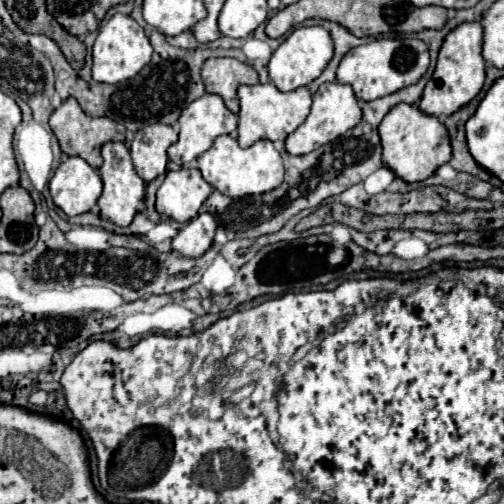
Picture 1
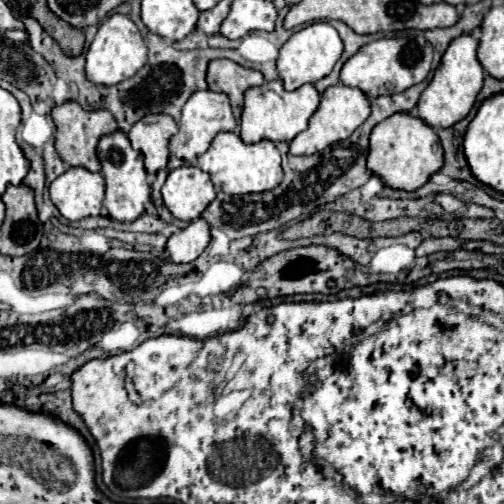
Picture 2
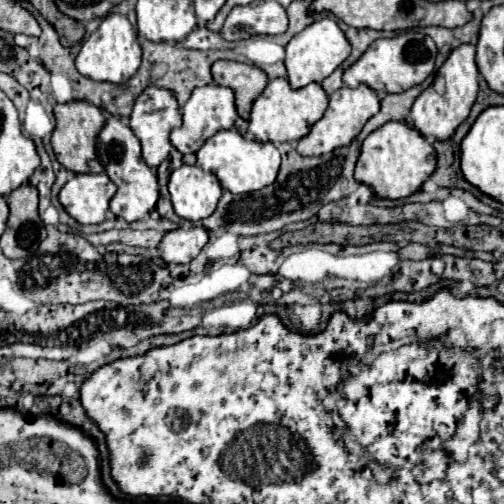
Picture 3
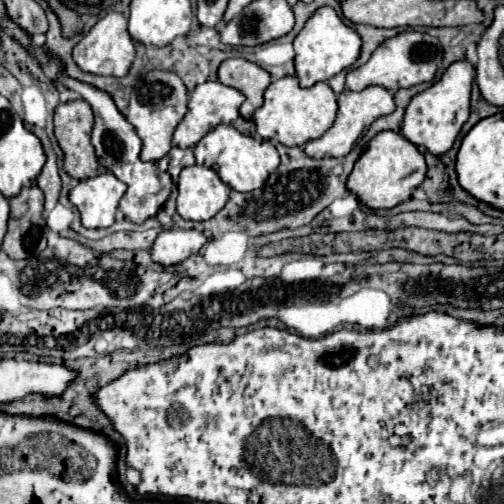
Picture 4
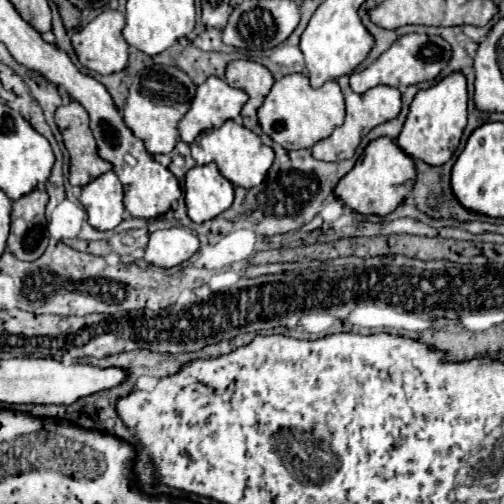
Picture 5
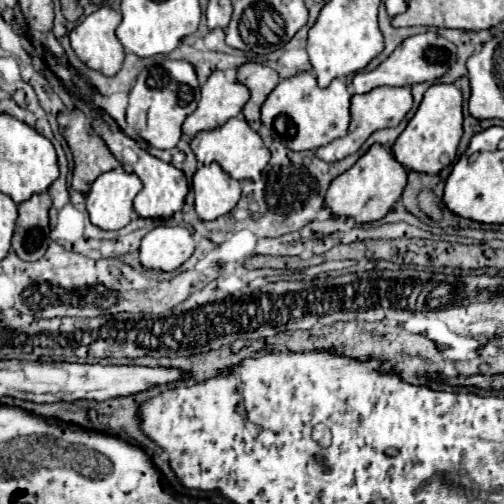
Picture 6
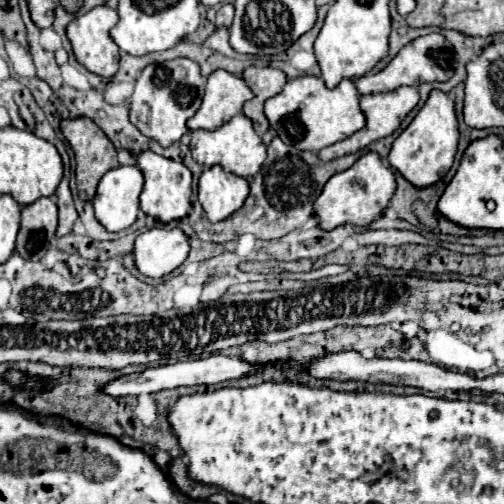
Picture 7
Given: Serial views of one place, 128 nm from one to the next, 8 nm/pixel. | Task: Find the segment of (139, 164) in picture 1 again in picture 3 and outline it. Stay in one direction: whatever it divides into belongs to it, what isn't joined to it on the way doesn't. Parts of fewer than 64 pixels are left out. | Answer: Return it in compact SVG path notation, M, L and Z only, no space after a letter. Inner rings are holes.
M148 86L134 104L132 116L130 116L130 128L134 132L134 136L140 140L142 144L142 156L146 160L146 164L150 168L158 168L170 154L172 144L170 144L170 132L172 128L182 124L182 116L178 110L178 102L174 98L174 94L170 90L164 88L156 88L156 86Z

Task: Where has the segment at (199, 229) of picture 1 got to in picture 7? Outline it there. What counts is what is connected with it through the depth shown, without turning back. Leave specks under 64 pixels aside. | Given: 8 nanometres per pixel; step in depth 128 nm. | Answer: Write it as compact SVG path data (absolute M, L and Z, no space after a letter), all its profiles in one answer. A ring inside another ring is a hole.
M159 225L136 238L136 268L150 278L162 278L176 270L186 260L188 252L190 242L180 228Z

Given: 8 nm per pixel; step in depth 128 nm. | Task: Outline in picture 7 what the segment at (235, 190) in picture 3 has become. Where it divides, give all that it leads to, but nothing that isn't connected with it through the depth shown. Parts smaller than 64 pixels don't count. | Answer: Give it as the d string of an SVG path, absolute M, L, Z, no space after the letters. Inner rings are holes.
M244 114L234 116L230 122L222 124L218 130L212 130L212 132L210 130L194 130L190 150L192 150L192 158L200 166L220 164L224 170L234 172L236 176L242 176L242 178L254 176L266 160L266 146L262 142L262 138L254 132L252 122Z

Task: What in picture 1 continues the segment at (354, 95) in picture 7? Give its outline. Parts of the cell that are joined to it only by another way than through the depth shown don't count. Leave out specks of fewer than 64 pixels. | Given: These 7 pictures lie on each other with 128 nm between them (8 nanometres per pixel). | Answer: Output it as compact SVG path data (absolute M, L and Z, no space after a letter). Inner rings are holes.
M272 82L268 84L254 84L254 86L240 86L240 120L238 120L238 144L242 148L252 146L258 140L284 140L292 134L308 116L312 106L312 94L306 86L296 88L292 92L280 92Z

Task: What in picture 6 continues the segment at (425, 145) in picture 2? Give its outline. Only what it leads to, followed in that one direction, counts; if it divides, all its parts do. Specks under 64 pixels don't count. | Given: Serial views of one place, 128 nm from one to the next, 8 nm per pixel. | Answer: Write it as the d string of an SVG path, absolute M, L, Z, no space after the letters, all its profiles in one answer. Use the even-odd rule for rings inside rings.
M374 144L364 156L358 158L358 162L350 170L332 180L326 192L326 206L332 210L332 214L354 218L360 224L376 222L384 218L400 200L406 182L408 182L406 168L392 156L388 148L384 148L382 144Z

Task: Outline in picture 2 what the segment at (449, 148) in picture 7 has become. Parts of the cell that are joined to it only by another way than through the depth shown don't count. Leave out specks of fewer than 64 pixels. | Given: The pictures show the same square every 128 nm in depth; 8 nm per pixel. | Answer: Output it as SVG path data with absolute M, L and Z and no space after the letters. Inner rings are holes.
M462 34L450 42L446 48L440 66L434 72L434 78L422 92L418 100L418 118L422 118L432 128L448 128L460 122L470 108L474 106L474 100L484 84L484 68L476 58L478 50L478 38L476 34Z

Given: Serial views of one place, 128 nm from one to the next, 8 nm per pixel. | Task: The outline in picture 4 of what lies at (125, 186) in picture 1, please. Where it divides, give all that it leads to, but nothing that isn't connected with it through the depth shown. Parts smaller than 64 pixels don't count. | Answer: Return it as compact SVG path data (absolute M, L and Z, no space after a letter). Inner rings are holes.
M58 72L58 80L66 88L78 92L94 110L96 124L94 124L94 130L92 130L92 144L96 148L96 156L98 156L100 164L106 166L108 172L112 172L118 180L122 180L128 186L126 194L122 196L122 200L118 204L118 210L124 214L126 220L130 220L134 224L142 224L144 220L156 216L158 210L164 206L164 202L170 196L170 184L172 184L170 174L160 172L154 162L142 162L140 160L142 142L140 142L136 130L132 128L132 124L118 112L116 104L112 102L112 98L106 92L102 92L102 90L90 86L90 84L78 82L74 78L66 78L62 72Z

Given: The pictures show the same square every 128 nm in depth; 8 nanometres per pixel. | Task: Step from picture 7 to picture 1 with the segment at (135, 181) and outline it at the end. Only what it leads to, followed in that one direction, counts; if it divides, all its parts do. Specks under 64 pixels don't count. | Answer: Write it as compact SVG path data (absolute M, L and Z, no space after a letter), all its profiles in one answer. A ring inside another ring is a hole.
M68 156L56 168L48 188L58 208L68 216L78 216L94 210L102 194L102 180L84 158Z

